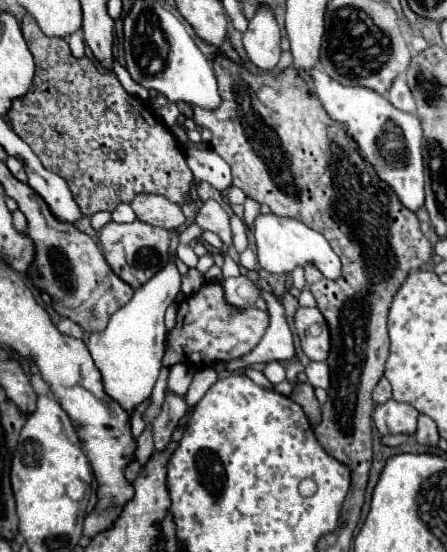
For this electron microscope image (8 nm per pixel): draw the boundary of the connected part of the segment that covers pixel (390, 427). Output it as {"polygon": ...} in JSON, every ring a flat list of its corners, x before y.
{"polygon":[[390,398,374,408,374,424,382,434,414,434,418,410,410,404]]}

